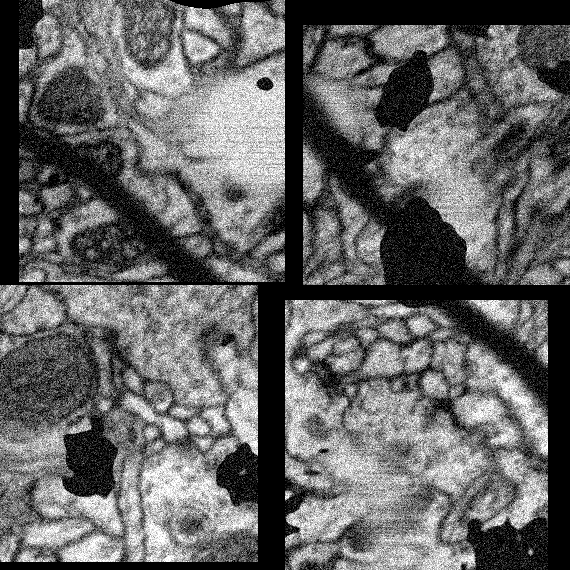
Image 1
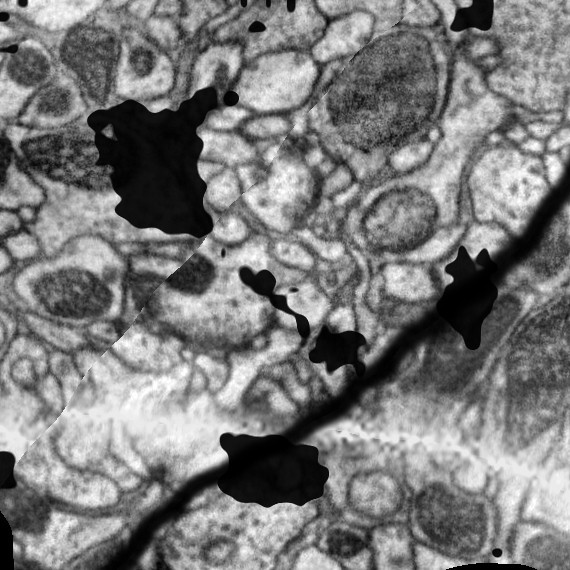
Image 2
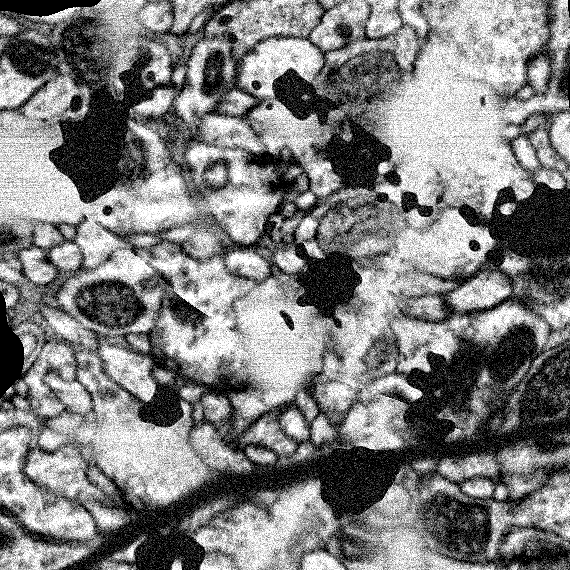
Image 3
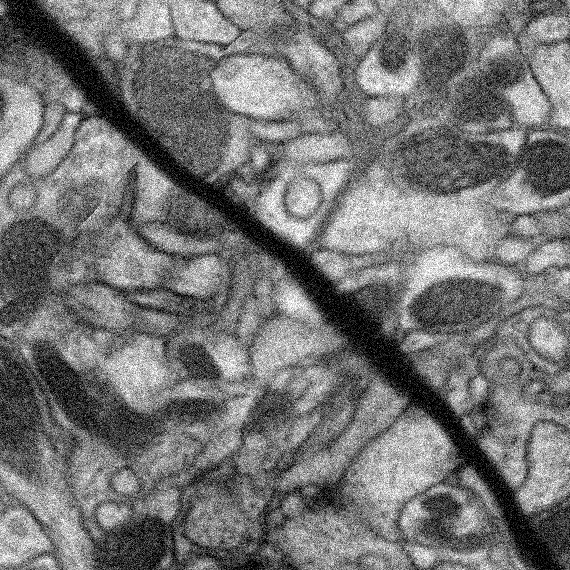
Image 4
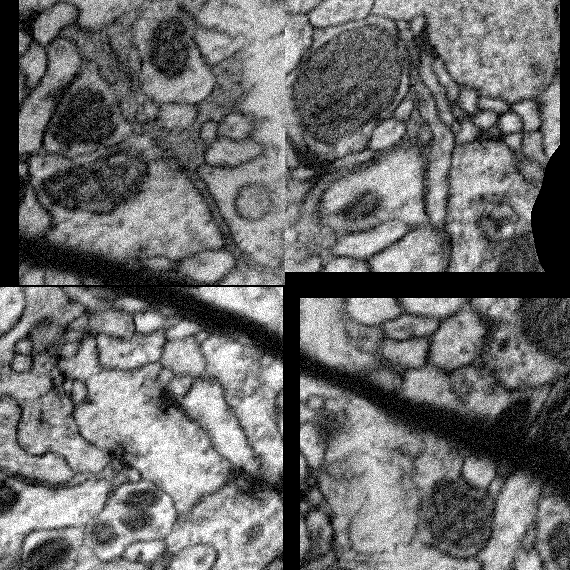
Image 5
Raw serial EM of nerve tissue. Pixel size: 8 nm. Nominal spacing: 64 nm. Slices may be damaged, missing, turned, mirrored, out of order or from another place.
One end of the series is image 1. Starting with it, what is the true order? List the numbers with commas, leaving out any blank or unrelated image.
1, 5, 4, 2, 3

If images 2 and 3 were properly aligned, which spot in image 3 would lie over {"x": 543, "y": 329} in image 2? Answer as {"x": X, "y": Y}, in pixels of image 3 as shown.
{"x": 557, "y": 368}

